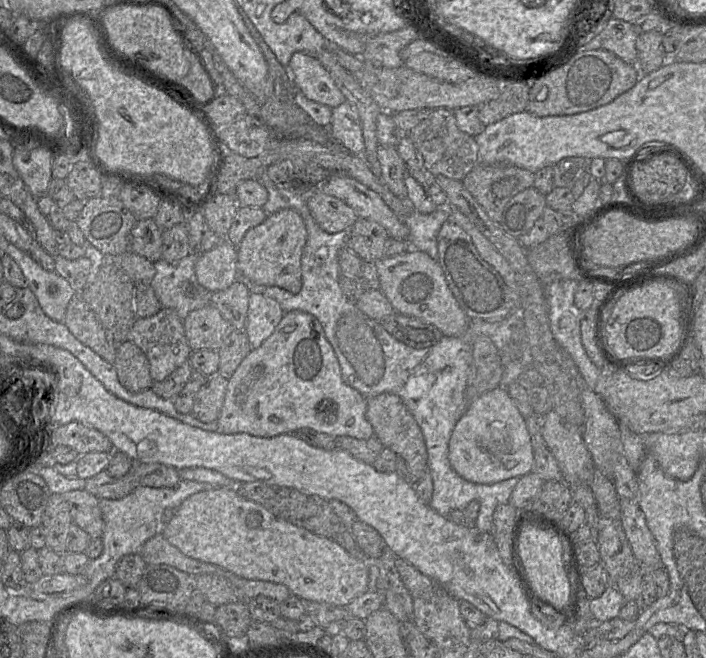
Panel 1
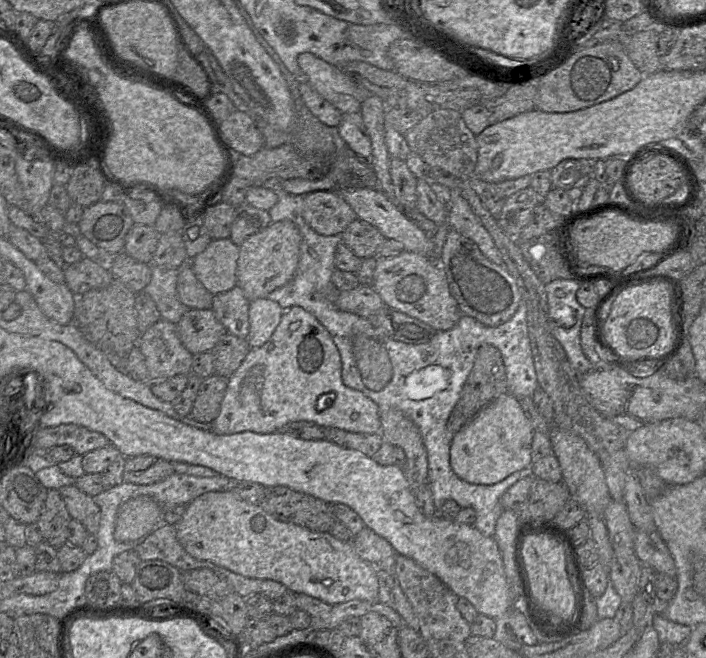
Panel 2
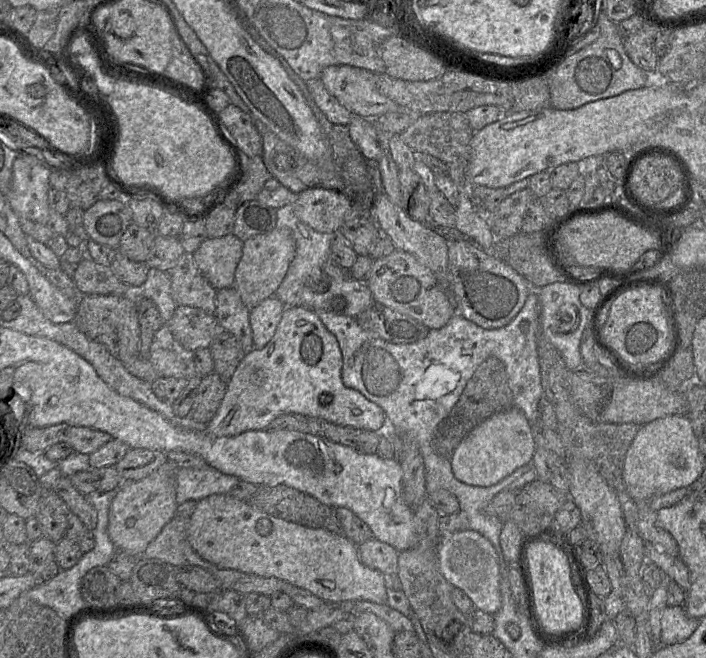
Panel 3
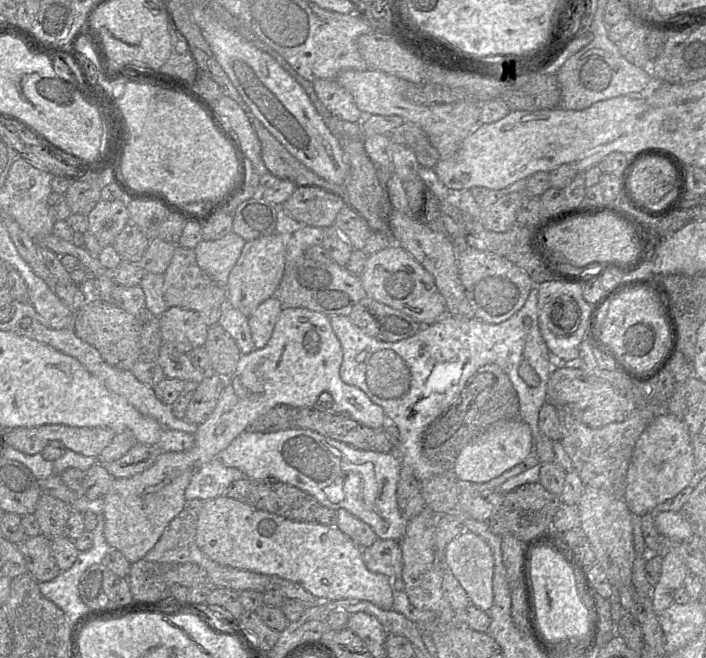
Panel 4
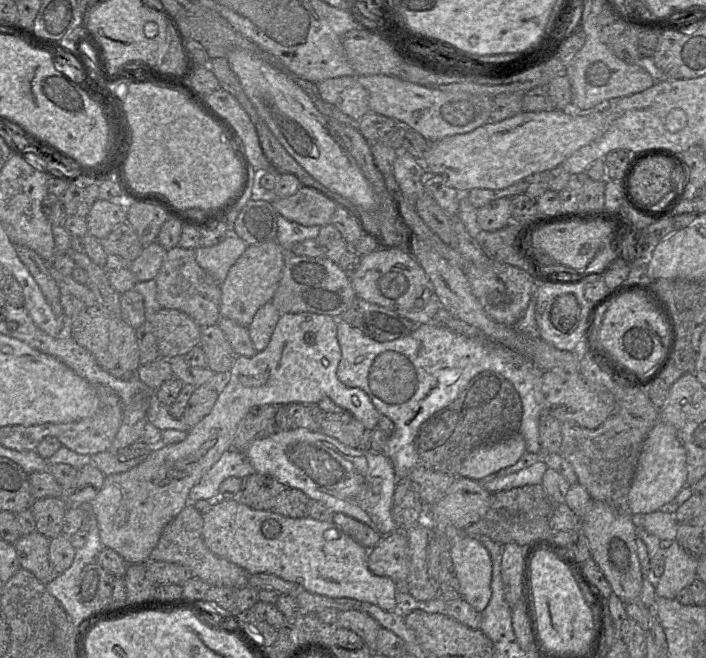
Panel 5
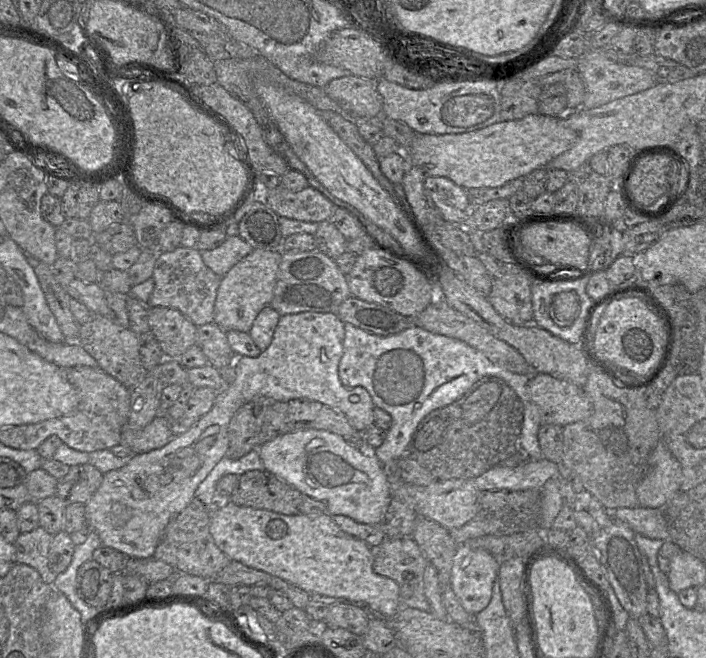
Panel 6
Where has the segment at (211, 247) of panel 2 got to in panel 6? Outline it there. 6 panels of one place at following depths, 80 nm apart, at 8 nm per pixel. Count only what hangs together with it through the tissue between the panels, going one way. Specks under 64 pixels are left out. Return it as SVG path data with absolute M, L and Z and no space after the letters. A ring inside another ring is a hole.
M229 235L217 248L201 252L204 264L219 277L223 277L253 248L239 235Z

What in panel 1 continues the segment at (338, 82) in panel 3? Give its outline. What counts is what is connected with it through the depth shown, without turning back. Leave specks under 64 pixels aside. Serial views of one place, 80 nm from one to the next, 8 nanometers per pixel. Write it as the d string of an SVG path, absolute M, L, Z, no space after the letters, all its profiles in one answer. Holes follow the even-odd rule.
M295 52L285 69L292 75L292 84L294 87L302 92L309 100L327 105L330 108L335 108L346 101L345 96L336 86L330 74L315 56L305 52Z

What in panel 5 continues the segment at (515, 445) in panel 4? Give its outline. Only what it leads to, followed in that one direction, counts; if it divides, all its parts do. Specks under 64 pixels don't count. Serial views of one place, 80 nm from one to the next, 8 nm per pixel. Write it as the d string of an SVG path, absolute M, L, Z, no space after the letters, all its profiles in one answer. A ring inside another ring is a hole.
M520 433L512 434L498 442L475 449L461 464L458 476L474 481L515 464L526 451L526 443Z

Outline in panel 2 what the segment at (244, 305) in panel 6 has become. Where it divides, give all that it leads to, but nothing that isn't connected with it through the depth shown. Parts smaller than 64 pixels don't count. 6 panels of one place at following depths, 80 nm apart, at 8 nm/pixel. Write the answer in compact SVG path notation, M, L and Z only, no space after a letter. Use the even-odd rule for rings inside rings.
M283 220L272 222L239 246L237 286L249 301L267 298L270 292L292 280L299 262L301 240L297 226L292 221Z

